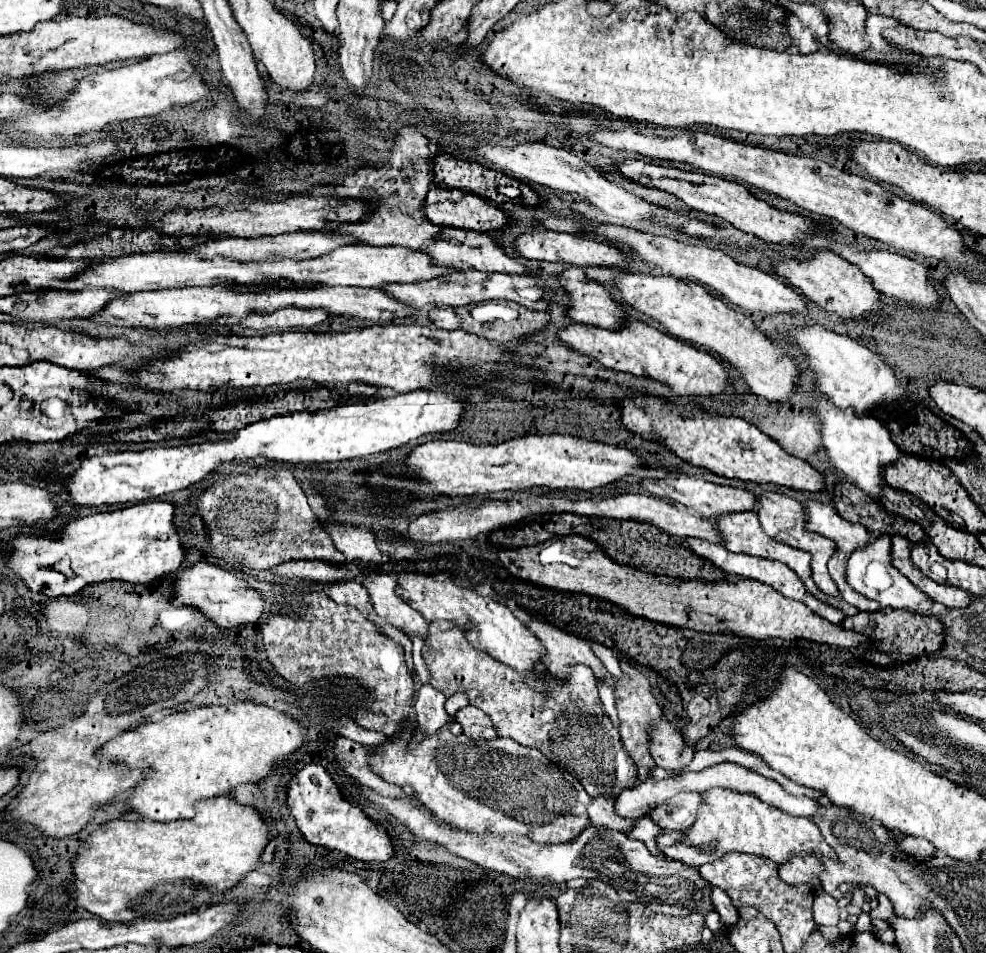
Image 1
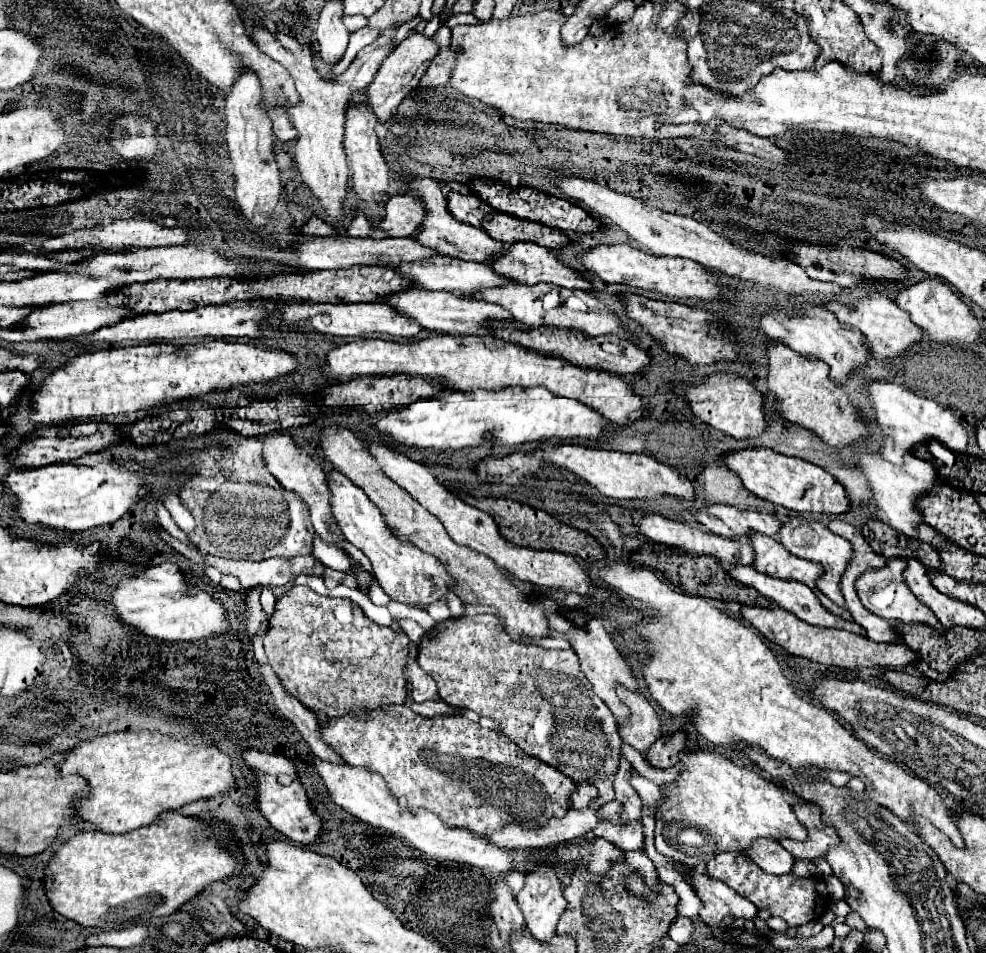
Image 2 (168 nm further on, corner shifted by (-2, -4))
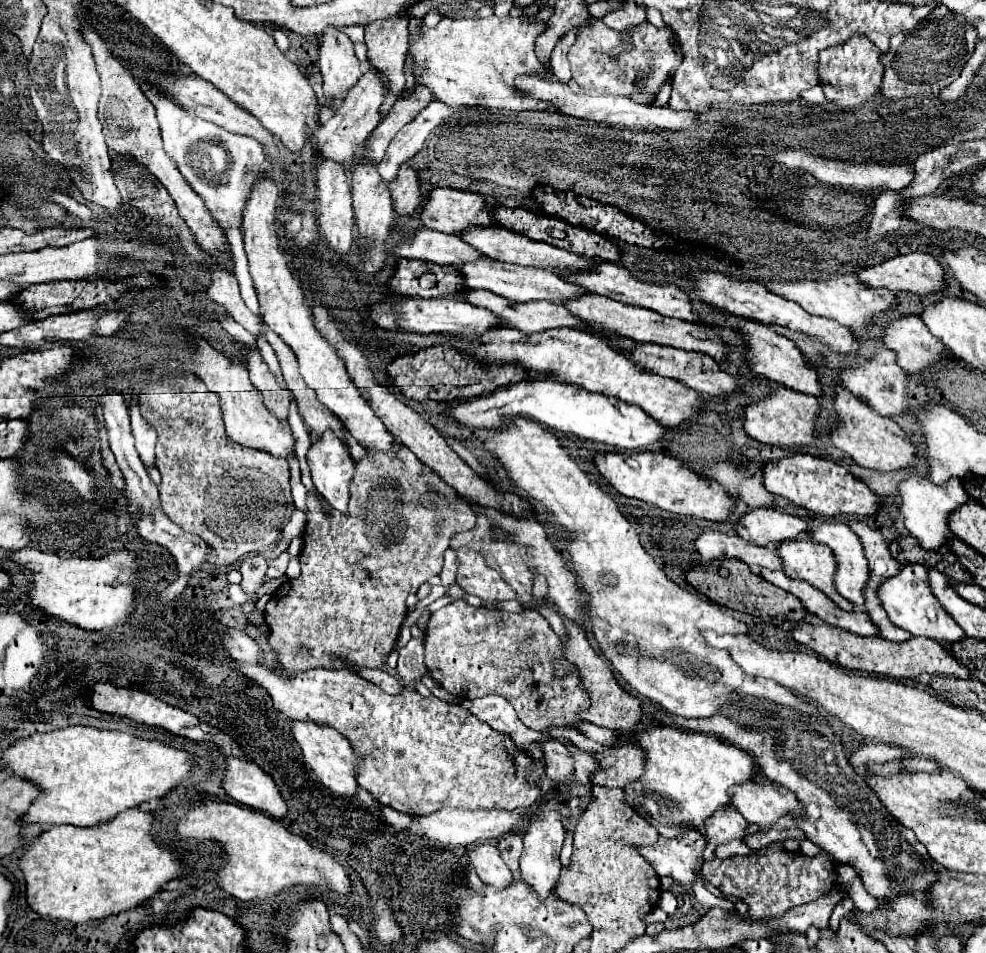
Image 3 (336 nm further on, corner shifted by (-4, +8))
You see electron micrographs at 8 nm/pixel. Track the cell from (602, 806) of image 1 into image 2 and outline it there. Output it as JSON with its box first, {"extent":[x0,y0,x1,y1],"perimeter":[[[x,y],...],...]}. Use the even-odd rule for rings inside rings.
{"extent":[572,785,596,809],"perimeter":[[[578,785],[578,791],[572,793],[572,807],[574,809],[584,809],[588,807],[596,797],[588,795],[588,787],[586,785]]]}

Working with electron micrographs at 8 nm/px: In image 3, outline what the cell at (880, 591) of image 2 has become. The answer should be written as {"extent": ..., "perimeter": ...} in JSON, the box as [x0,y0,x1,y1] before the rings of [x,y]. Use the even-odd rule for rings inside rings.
{"extent":[878,565,966,645],"perimeter":[[[904,565],[904,571],[900,571],[898,577],[886,579],[886,583],[882,583],[882,587],[878,589],[878,597],[882,599],[882,607],[886,607],[890,621],[902,627],[904,631],[912,633],[914,637],[928,637],[938,641],[940,645],[956,643],[966,637],[966,633],[954,623],[954,619],[932,595],[928,583],[928,569],[922,565]]]}

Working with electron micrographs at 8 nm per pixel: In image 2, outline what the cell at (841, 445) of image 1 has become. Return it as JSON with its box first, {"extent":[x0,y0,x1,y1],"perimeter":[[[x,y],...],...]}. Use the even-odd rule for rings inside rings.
{"extent":[854,451,938,537],"perimeter":[[[866,451],[860,457],[856,457],[854,463],[860,469],[860,473],[866,477],[866,481],[872,489],[872,497],[874,497],[878,509],[886,515],[888,525],[894,527],[896,531],[904,533],[906,537],[916,537],[916,525],[922,523],[922,515],[920,515],[918,507],[914,505],[914,501],[922,491],[926,491],[934,481],[938,481],[934,467],[928,461],[916,459],[912,455],[904,455],[904,463],[894,465],[894,463],[882,459],[880,453],[872,453],[872,451]]]}

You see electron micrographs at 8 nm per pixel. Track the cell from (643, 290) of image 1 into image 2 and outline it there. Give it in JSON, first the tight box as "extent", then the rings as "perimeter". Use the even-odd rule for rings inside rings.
{"extent":[764,339,868,447],"perimeter":[[[766,339],[764,347],[768,359],[766,385],[768,391],[776,397],[778,415],[790,423],[808,427],[832,447],[842,447],[868,435],[868,429],[860,423],[860,415],[850,403],[848,395],[830,379],[830,367],[824,361],[804,357],[782,341],[774,339]]]}

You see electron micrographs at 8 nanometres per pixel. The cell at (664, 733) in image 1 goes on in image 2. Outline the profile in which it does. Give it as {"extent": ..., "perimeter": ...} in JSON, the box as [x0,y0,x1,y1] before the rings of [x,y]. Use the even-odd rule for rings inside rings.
{"extent":[618,687,662,753],"perimeter":[[[622,687],[618,689],[618,695],[620,695],[620,699],[624,699],[624,703],[632,711],[626,727],[618,725],[620,737],[624,743],[632,745],[640,753],[646,753],[662,737],[660,717],[656,713],[656,709],[652,707],[652,703],[644,695],[632,693]]]}

